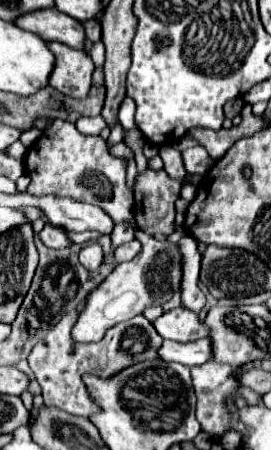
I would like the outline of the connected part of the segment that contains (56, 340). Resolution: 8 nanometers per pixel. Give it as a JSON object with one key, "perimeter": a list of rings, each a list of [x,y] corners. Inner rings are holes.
{"perimeter":[[[83,300],[75,310],[71,310],[67,316],[63,316],[61,322],[55,328],[51,328],[51,332],[41,342],[35,344],[35,348],[29,354],[29,366],[31,366],[37,382],[41,384],[45,406],[57,406],[69,414],[91,418],[97,412],[97,406],[91,400],[91,396],[87,394],[87,388],[81,382],[81,376],[85,372],[95,372],[99,376],[109,378],[133,362],[153,360],[153,358],[157,358],[157,350],[159,350],[159,344],[163,342],[163,338],[157,334],[153,324],[139,314],[127,322],[119,322],[113,328],[109,328],[105,332],[103,340],[91,342],[91,344],[79,344],[71,338],[71,328],[73,328],[79,312],[83,312],[85,302],[87,300]]]}

